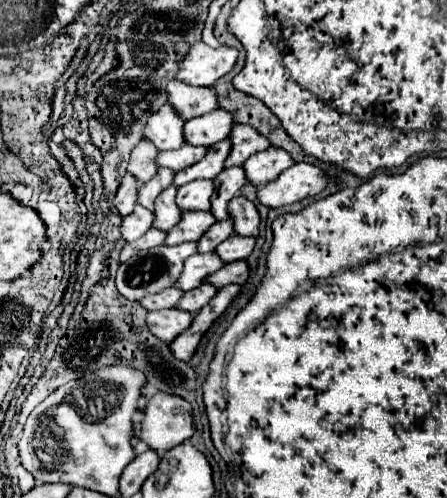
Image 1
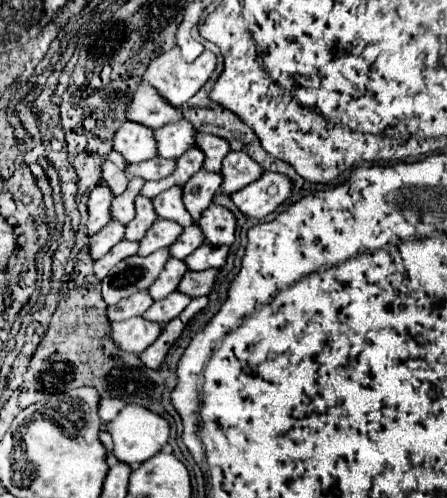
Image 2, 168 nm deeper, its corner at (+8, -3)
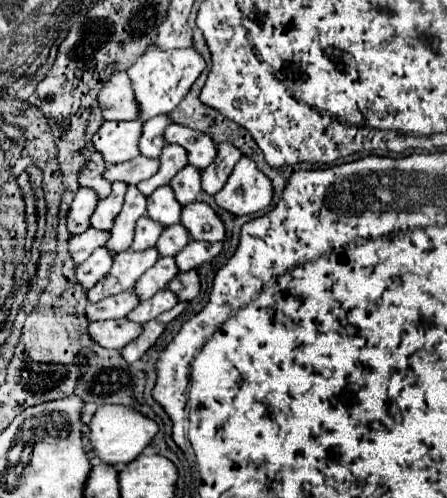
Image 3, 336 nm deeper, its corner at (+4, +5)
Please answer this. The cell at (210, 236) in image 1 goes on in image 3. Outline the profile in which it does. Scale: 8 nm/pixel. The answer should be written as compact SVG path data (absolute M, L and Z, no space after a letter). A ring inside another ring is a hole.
M174 224L172 228L166 228L156 244L160 256L176 256L186 244L190 242L188 232L184 232L182 224Z

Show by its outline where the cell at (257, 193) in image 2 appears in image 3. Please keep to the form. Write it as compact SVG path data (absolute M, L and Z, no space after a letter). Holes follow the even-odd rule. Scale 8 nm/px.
M242 156L230 174L226 186L216 194L218 206L232 212L234 216L256 214L270 206L274 198L274 186L260 172L260 168L248 158Z

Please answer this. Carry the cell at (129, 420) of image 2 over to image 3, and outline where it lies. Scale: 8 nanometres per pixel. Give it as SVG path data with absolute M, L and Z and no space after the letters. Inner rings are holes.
M106 404L96 410L90 422L90 432L92 432L90 440L92 440L92 448L104 462L112 466L124 466L132 462L154 440L158 430L160 430L158 424L152 418L144 416L142 412L124 404Z

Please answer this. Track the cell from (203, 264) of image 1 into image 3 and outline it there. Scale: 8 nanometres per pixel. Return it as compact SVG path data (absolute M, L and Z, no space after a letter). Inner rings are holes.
M160 258L148 272L142 274L142 278L136 282L134 290L140 296L140 300L148 300L152 298L158 290L168 286L168 280L172 280L172 276L178 274L176 268L176 260L174 258Z

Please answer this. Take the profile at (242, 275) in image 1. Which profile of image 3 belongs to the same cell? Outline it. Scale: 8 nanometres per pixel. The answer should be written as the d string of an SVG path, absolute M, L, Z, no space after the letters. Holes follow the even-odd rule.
M188 270L188 272L178 272L176 278L168 284L172 292L178 294L180 300L192 300L200 294L200 276L198 270Z

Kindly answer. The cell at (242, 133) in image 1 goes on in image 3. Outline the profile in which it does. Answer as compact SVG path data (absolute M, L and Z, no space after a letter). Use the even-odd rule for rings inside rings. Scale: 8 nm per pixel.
M172 124L166 128L164 138L168 144L180 144L188 150L188 162L198 168L206 168L216 158L216 144L210 136L202 132L192 132L192 128L184 128L180 124Z

